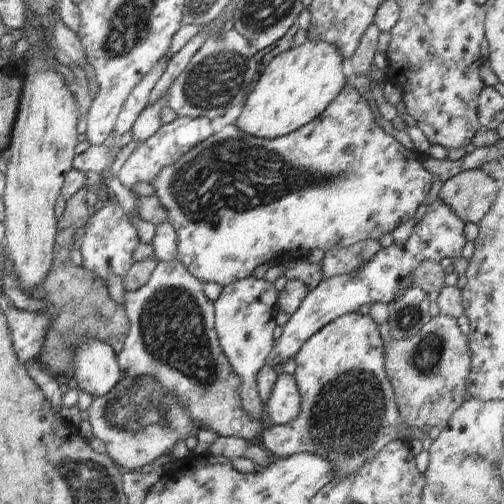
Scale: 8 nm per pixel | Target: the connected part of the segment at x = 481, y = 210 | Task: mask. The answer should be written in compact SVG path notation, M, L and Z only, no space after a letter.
M465 170L442 183L438 198L464 224L476 224L494 204L500 183L482 170Z

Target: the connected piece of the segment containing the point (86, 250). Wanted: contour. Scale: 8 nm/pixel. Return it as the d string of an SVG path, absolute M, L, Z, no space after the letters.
M112 199L110 204L99 207L98 211L92 212L82 233L83 245L81 254L85 269L93 271L103 280L108 276L120 276L120 278L123 278L128 274L130 266L134 264L132 254L138 248L140 238L134 222L128 218L128 214L124 212L122 206L116 200Z

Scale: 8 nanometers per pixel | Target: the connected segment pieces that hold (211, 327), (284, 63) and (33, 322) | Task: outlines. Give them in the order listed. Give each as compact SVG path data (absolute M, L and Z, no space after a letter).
M177 260L158 261L150 280L134 292L124 290L124 310L130 328L124 346L117 355L120 370L130 378L153 378L164 392L176 394L176 400L184 404L184 412L195 420L199 427L213 430L219 437L234 437L252 440L264 428L261 421L248 416L238 398L242 380L234 372L227 356L220 348L215 329L215 308L202 288L202 282L192 276Z
M309 40L278 54L259 75L254 90L241 107L234 125L256 138L278 138L295 132L312 122L348 84L349 71L340 52L324 42Z
M6 306L3 313L10 327L10 338L16 358L22 364L32 358L36 359L38 352L42 351L42 344L50 327L50 318L14 306L10 306L9 309Z

